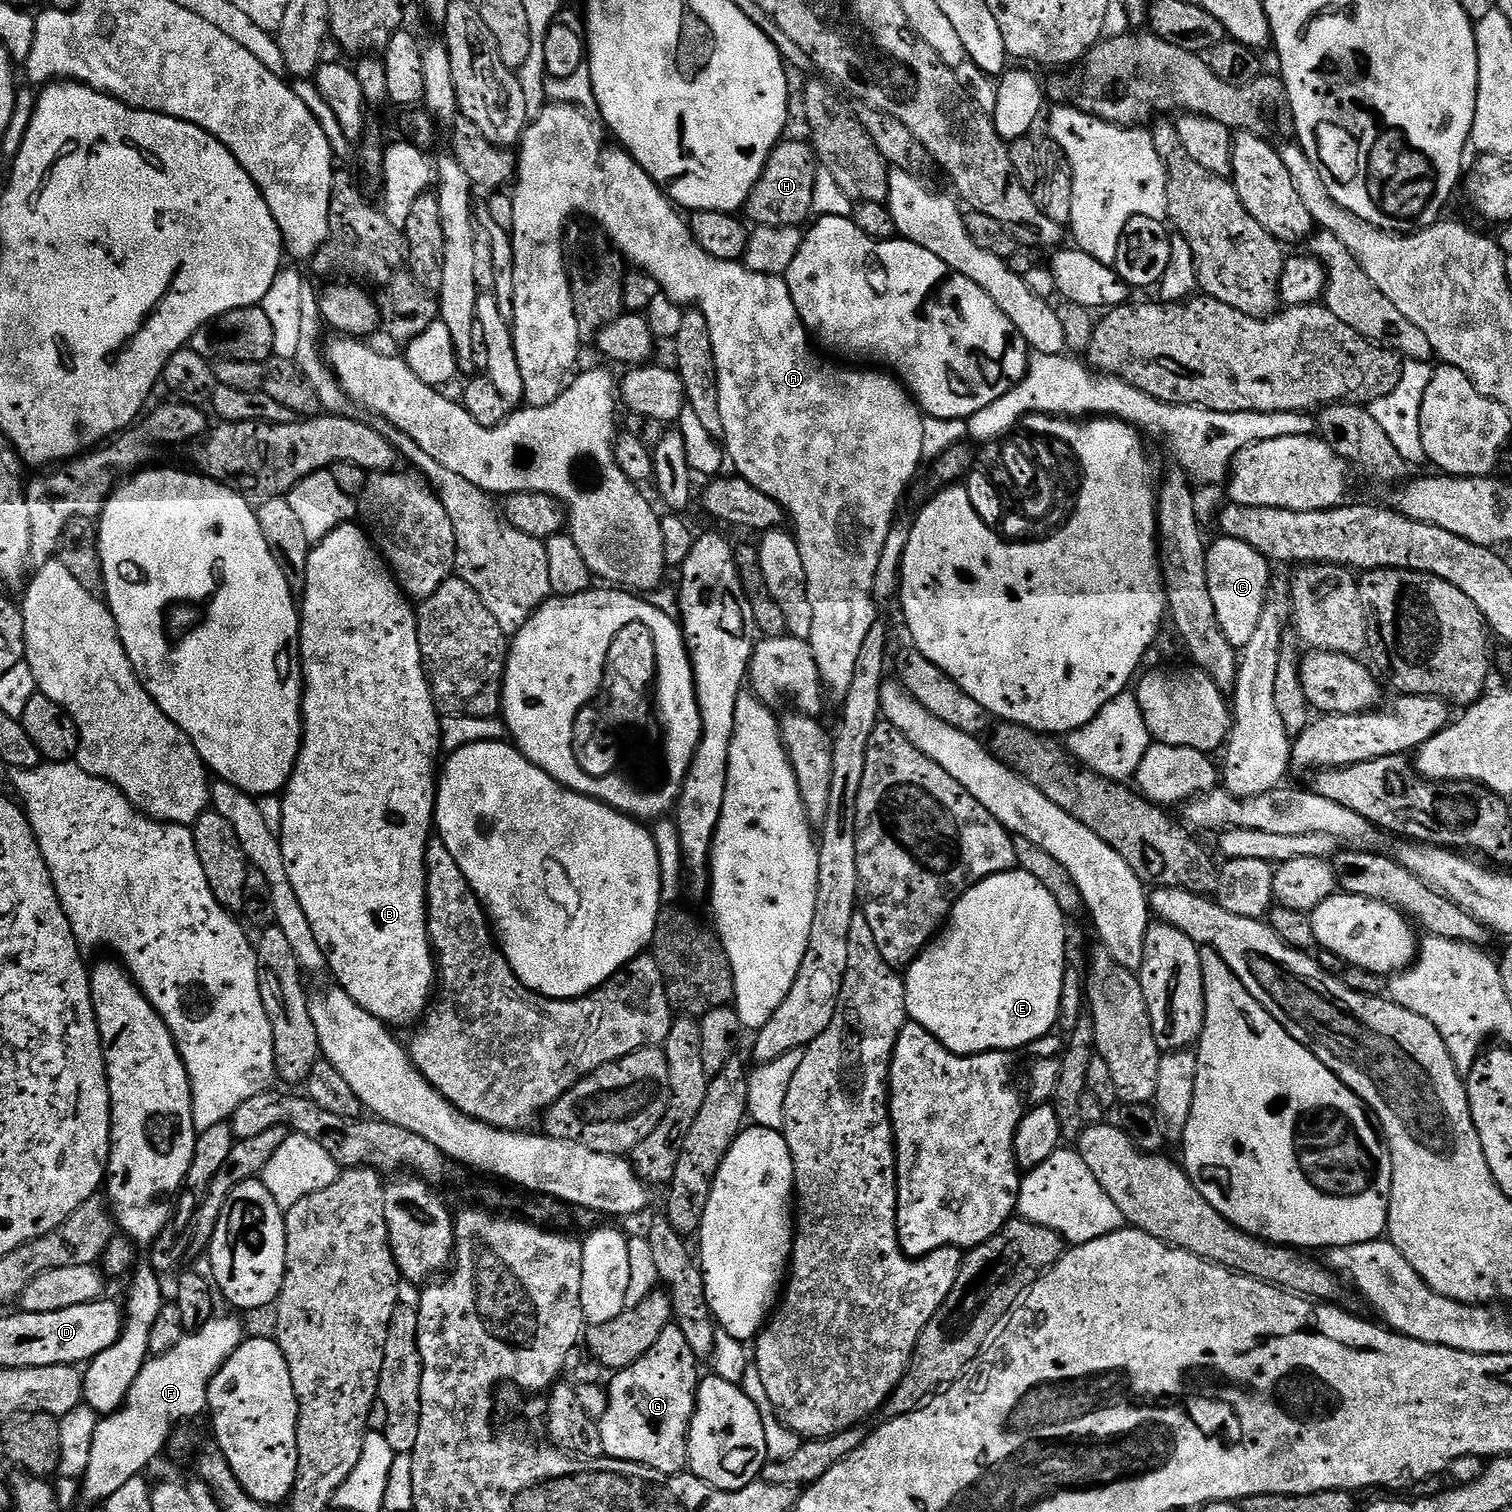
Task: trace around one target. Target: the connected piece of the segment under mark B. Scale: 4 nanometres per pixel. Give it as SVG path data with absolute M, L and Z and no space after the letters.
M349 522L340 524L326 538L315 541L314 547L308 554L306 566L306 586L302 593L302 607L300 614L300 668L304 671L304 702L302 705L302 719L304 721L304 739L300 741L300 753L296 759L296 765L292 776L282 789L282 832L279 836L282 846L282 858L286 858L286 875L290 878L290 886L294 886L294 894L298 894L298 902L302 902L302 910L306 918L310 918L310 930L314 930L314 938L318 938L318 946L322 946L322 954L327 971L336 975L335 983L343 988L362 1010L374 1014L382 1023L389 1026L404 1028L407 1024L415 1025L425 1019L430 1005L434 1000L434 989L438 984L438 965L432 950L432 939L428 937L428 875L426 874L426 850L429 840L434 836L434 821L436 819L436 789L438 787L438 760L436 764L436 752L440 747L440 713L437 712L432 701L432 687L428 685L428 676L424 672L424 659L420 653L418 642L418 630L416 629L416 608L413 601L404 595L400 588L400 581L396 579L393 571L388 566L387 560L380 555L373 539L359 523Z

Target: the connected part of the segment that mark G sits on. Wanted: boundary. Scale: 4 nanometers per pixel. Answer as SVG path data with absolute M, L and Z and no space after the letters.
M673 1322L638 1362L619 1369L616 1377L607 1381L608 1405L598 1423L609 1461L628 1460L667 1476L681 1475L688 1468L688 1431L696 1413L696 1367L696 1355Z

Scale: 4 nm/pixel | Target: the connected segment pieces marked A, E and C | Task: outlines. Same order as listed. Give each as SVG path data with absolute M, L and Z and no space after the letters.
M549 103L540 113L537 114L537 116L535 116L531 123L529 123L528 129L524 131L524 136L521 138L518 145L518 175L514 181L514 189L516 188L516 192L513 191L511 193L512 201L514 202L514 226L512 227L510 233L512 245L514 246L514 314L511 317L510 323L512 326L512 337L514 338L514 354L518 354L518 370L522 370L522 380L524 386L523 403L529 408L545 408L546 406L550 406L557 400L557 398L561 396L562 393L564 393L564 389L567 388L570 383L568 371L570 371L571 368L576 364L576 344L579 345L581 343L581 338L578 334L578 318L576 317L576 307L572 301L572 281L570 279L570 264L566 259L566 240L564 244L564 227L567 226L568 219L570 219L571 216L576 216L579 214L579 212L585 212L585 214L588 215L594 223L596 223L593 225L595 225L599 231L603 232L604 235L608 237L612 247L624 257L625 261L627 261L627 263L631 265L633 269L642 270L647 274L647 276L654 277L654 279L658 282L661 293L663 293L665 297L669 296L669 298L672 299L676 304L688 304L684 306L695 306L699 312L706 317L706 322L710 325L710 340L714 342L714 358L716 359L716 369L718 370L718 378L716 379L718 382L718 407L722 410L722 430L724 431L722 444L726 449L727 459L730 461L730 464L733 464L733 466L736 467L733 468L735 475L740 476L746 482L750 482L750 486L754 486L758 490L762 490L762 494L770 494L770 498L774 498L774 502L778 502L778 506L782 506L784 508L790 524L792 520L793 526L791 525L791 527L794 529L794 535L796 541L798 542L798 550L802 554L803 570L806 571L807 593L810 599L810 606L813 607L813 629L811 630L811 638L809 640L811 653L814 654L815 664L818 666L820 680L825 686L825 691L829 694L831 699L834 697L836 700L842 700L845 694L849 692L850 685L854 680L855 663L858 660L859 651L862 650L862 645L866 640L866 634L869 633L870 627L873 626L874 622L878 618L878 612L876 612L877 601L873 594L873 584L874 576L877 574L878 570L878 558L882 558L882 546L886 546L886 538L890 534L893 524L897 523L898 516L896 516L896 511L898 511L900 508L900 499L903 498L904 491L906 491L908 488L908 483L915 478L916 467L918 467L919 464L922 464L922 461L924 460L924 455L922 454L922 430L924 429L924 422L926 419L925 413L922 411L920 405L912 399L911 395L905 391L899 379L893 378L891 375L885 374L883 371L880 371L881 373L855 372L855 370L852 368L835 368L830 361L823 360L823 358L820 357L814 349L812 349L813 341L810 339L808 327L804 325L802 318L798 314L798 310L794 306L794 298L790 298L790 290L788 289L787 279L785 279L784 276L767 276L766 274L758 274L754 270L745 268L743 263L723 261L722 258L714 258L708 254L706 250L704 250L702 246L699 245L695 240L695 236L689 228L689 221L685 219L684 216L683 218L680 217L680 215L682 215L681 209L677 207L677 205L673 204L667 196L665 196L663 188L661 188L659 184L653 182L653 180L651 180L646 174L646 170L642 170L642 166L638 166L638 162L632 156L629 156L623 148L619 146L613 146L613 148L611 148L610 145L604 144L605 133L603 131L600 133L599 130L596 129L597 121L595 119L593 120L594 121L592 121L582 109L575 108L575 106L572 104Z
M1021 870L999 872L997 876L988 876L979 880L973 888L966 890L956 899L952 912L942 931L932 943L908 965L903 973L904 989L906 990L906 1010L911 1023L922 1026L942 1046L946 1046L959 1056L976 1056L979 1052L1012 1052L1016 1048L1027 1049L1036 1039L1049 1035L1057 1027L1060 1019L1060 999L1062 998L1062 982L1064 969L1068 960L1068 932L1064 929L1066 915L1059 909L1054 897L1042 886L1041 882L1030 873Z
M1221 535L1220 540L1216 540L1207 545L1206 548L1206 582L1210 582L1210 598L1214 602L1214 614L1218 614L1218 626L1222 626L1222 634L1226 634L1226 642L1230 646L1241 649L1250 642L1250 637L1254 635L1254 630L1258 630L1258 618L1266 610L1264 602L1268 598L1268 583L1272 580L1270 562L1254 546L1246 542L1238 542L1238 538L1230 538Z

